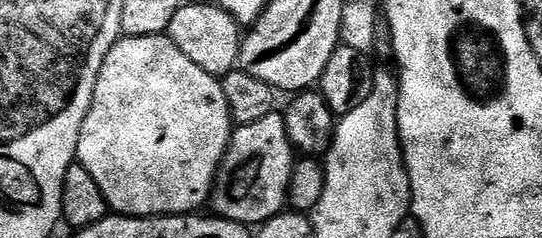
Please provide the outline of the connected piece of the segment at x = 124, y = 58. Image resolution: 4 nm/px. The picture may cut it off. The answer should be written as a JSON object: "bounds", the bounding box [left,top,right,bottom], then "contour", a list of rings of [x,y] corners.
{"bounds":[77,34,232,218],"contour":[[[166,34],[137,36],[136,38],[123,36],[107,53],[101,64],[101,72],[97,76],[91,107],[81,124],[81,136],[77,144],[77,162],[78,165],[85,168],[85,172],[89,172],[89,176],[93,176],[93,180],[97,180],[97,188],[101,188],[101,192],[105,192],[107,205],[116,215],[129,218],[187,216],[198,211],[195,209],[202,202],[204,205],[210,199],[215,185],[215,173],[223,162],[227,145],[231,142],[232,133],[231,113],[229,112],[229,104],[225,100],[223,83],[220,79],[213,77],[209,72],[205,72],[205,68],[197,68],[197,64],[193,64],[193,60],[189,60],[189,56],[185,56],[185,52],[181,52],[181,48],[177,48],[177,44],[173,44],[173,40]]]}

